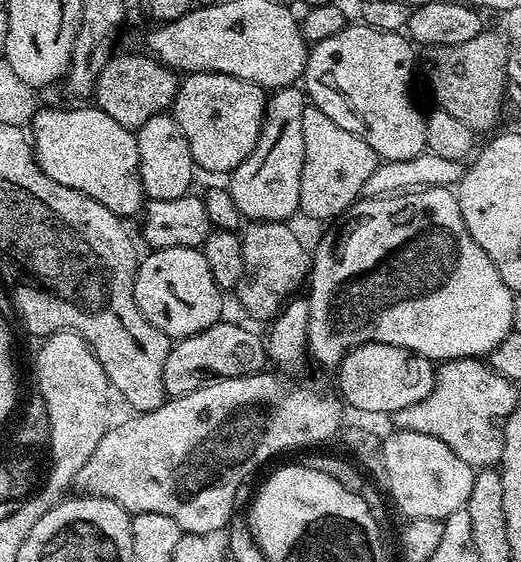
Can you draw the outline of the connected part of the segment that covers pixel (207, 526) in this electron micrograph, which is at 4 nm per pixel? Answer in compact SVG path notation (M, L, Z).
M268 372L251 373L245 377L221 377L219 379L213 379L204 384L198 391L190 391L181 397L165 400L164 405L154 411L150 411L149 413L136 413L132 415L129 421L124 421L121 425L113 424L102 435L98 447L94 447L94 455L90 455L90 459L86 459L82 471L78 471L74 482L75 488L93 497L114 499L123 509L128 510L129 514L154 511L158 515L170 515L170 519L174 519L174 523L178 523L178 527L183 529L185 533L219 534L219 529L221 532L234 516L232 504L236 501L236 488L263 461L270 460L275 453L280 453L283 449L304 449L307 445L316 445L319 441L328 441L336 432L337 436L342 429L342 424L340 425L340 409L342 410L342 405L335 396L333 396L334 398L323 397L312 385L295 385L294 382L287 381L284 378L287 376L277 375L275 372L272 372L273 374Z

